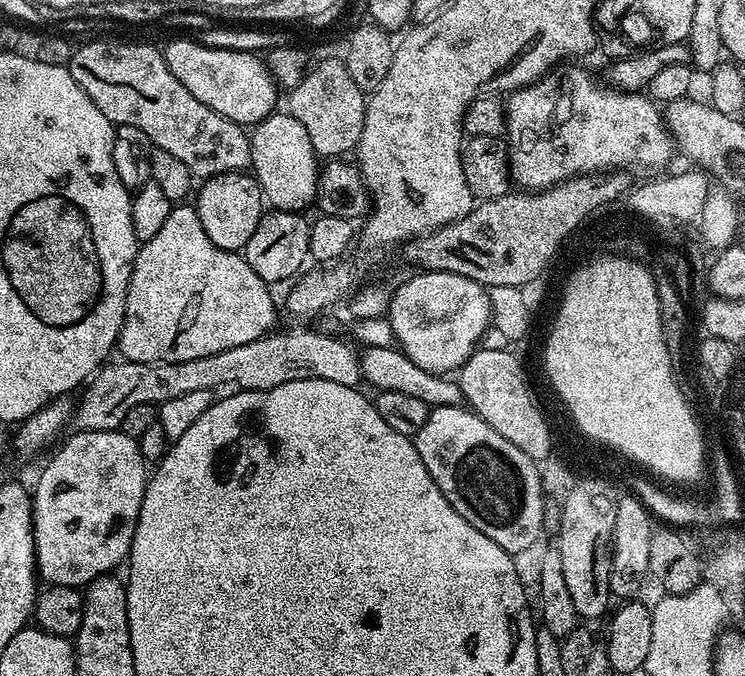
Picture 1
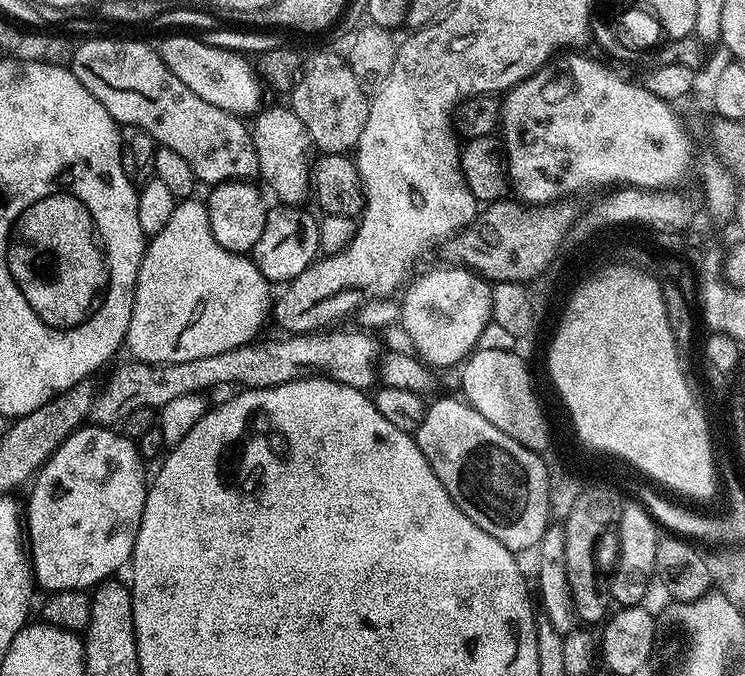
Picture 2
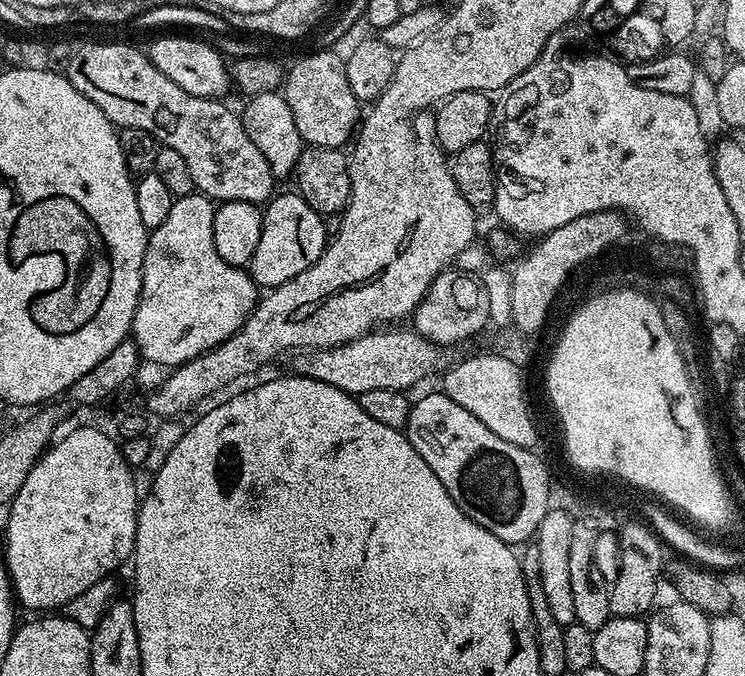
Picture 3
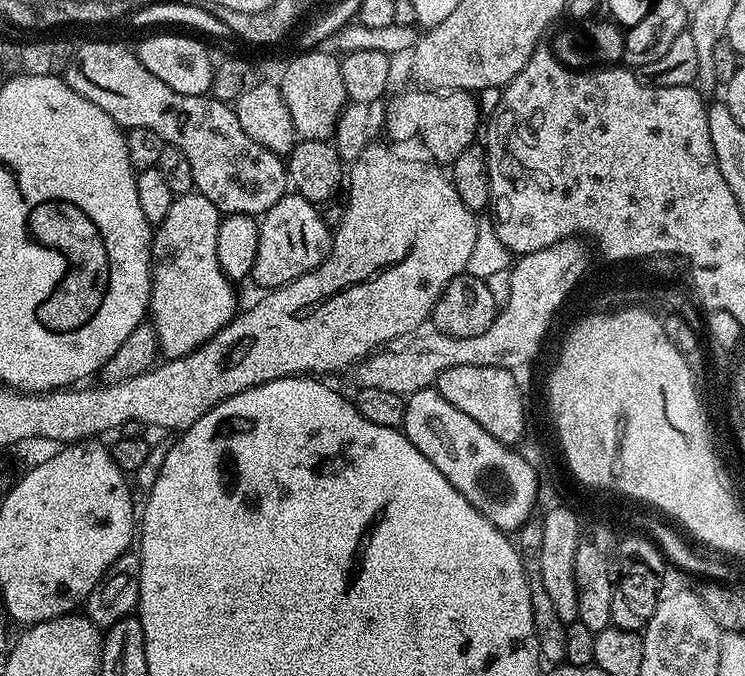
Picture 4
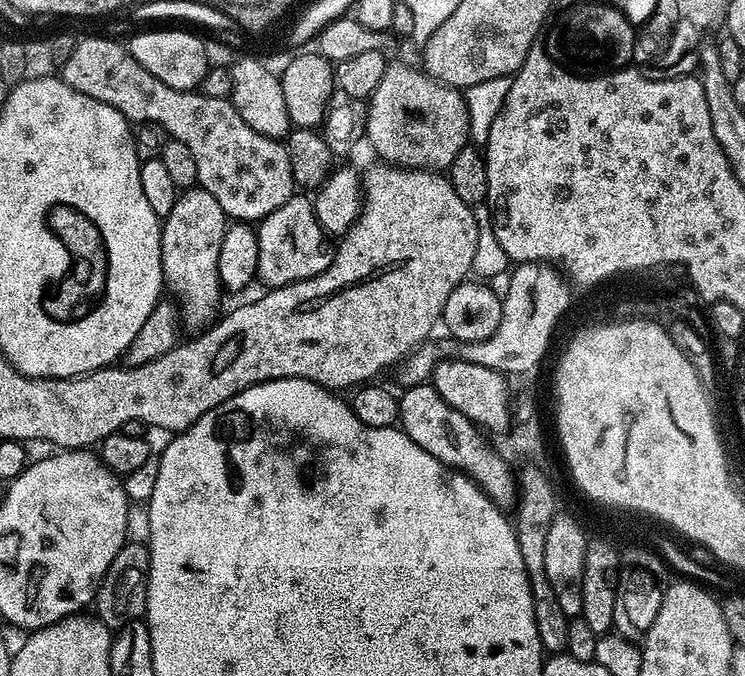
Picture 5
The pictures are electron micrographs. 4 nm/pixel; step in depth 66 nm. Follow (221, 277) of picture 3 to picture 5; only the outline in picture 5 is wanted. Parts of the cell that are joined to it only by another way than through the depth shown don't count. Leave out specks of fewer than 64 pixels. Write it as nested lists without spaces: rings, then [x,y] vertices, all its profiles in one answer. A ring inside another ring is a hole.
[[[184,190],[179,193],[174,202],[174,210],[163,217],[160,229],[160,258],[161,272],[164,275],[164,287],[167,295],[178,305],[178,316],[188,328],[200,330],[211,325],[217,319],[216,307],[220,304],[222,289],[218,278],[218,250],[222,246],[226,217],[222,206],[210,198],[210,194],[203,190]]]

